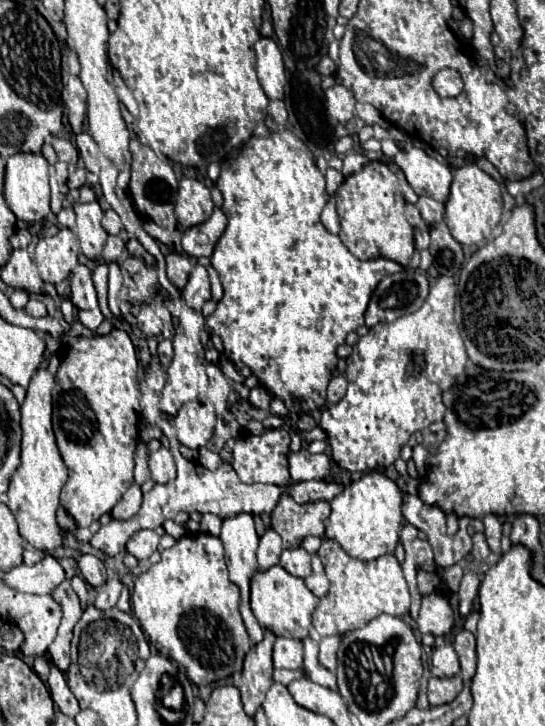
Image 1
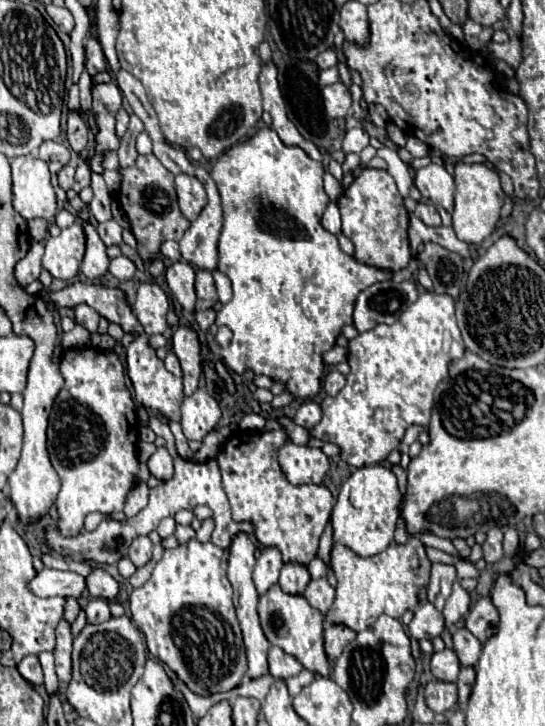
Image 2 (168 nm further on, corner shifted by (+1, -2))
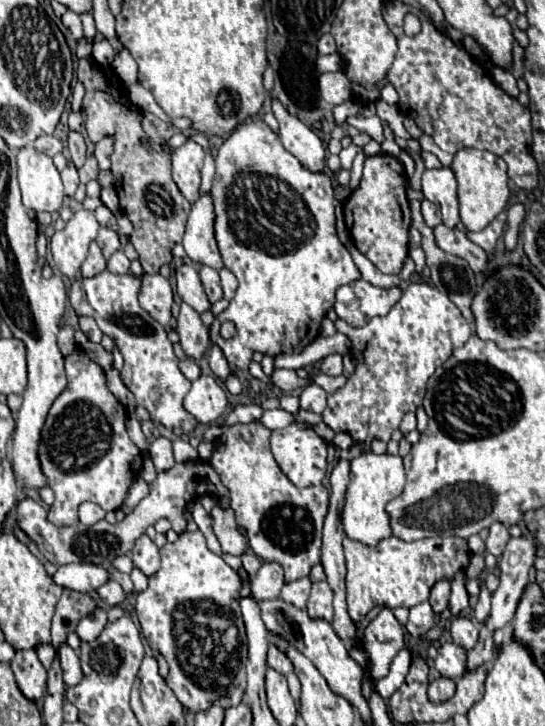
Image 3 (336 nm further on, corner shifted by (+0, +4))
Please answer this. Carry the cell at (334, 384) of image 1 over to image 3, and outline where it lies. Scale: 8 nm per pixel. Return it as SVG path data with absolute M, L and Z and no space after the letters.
M331 354L321 362L321 372L327 374L327 376L339 376L341 370L343 370L343 364L341 364L339 354Z

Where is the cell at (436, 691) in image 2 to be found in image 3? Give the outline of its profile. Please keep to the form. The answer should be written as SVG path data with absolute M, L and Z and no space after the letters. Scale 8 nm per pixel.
M437 678L435 682L429 684L429 700L439 704L439 702L447 702L449 698L453 698L455 694L455 682L449 678Z

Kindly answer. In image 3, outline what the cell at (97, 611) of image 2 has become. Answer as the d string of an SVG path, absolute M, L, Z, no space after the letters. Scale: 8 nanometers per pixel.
M95 608L89 616L85 616L79 622L77 634L79 634L79 638L83 642L91 642L91 640L95 640L101 634L101 630L105 628L105 624L107 624L107 612L103 608Z

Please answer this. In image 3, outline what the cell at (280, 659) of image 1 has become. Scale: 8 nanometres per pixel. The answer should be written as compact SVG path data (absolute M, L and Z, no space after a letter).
M269 644L269 656L267 656L267 664L269 664L269 668L273 668L273 670L277 670L279 674L289 674L289 672L293 672L293 664L291 664L291 660L289 660L289 656L283 652L283 650L279 650L275 644Z

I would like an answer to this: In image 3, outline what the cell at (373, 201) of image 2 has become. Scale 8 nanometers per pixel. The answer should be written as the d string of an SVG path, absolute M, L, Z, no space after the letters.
M371 156L365 160L363 168L363 178L357 190L351 192L349 200L343 204L343 214L345 214L345 226L353 236L355 246L385 274L399 274L401 266L409 254L409 226L411 226L411 210L405 194L405 170L401 162L393 156Z

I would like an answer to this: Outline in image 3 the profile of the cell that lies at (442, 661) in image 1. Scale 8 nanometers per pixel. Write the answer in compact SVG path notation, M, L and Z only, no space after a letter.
M445 642L435 658L435 668L441 676L457 680L465 674L465 650L453 642Z

